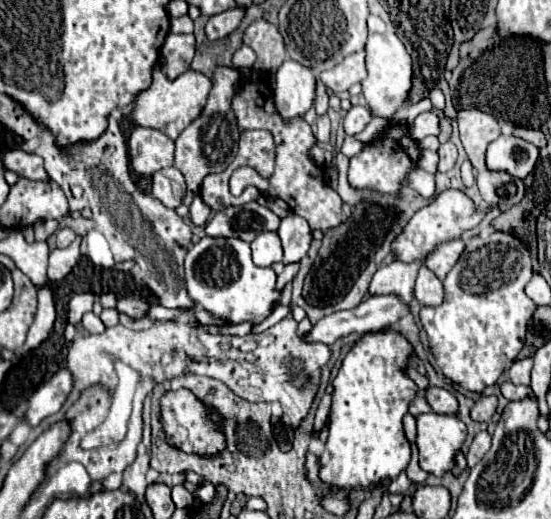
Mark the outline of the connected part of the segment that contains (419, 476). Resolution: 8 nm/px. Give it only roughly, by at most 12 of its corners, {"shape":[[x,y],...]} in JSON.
{"shape":[[411,443],[413,455],[405,469],[409,481],[425,481],[427,471],[419,467],[417,449]]}

